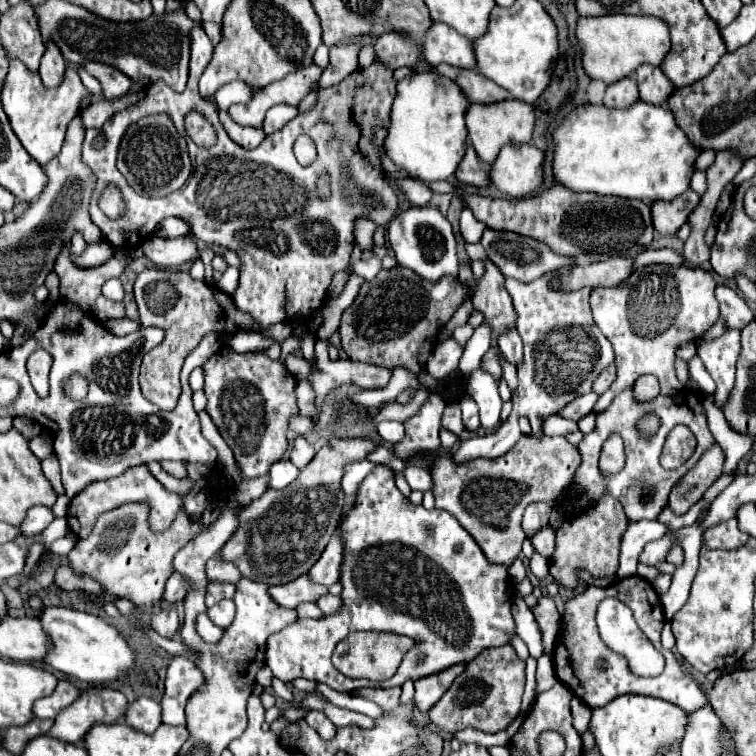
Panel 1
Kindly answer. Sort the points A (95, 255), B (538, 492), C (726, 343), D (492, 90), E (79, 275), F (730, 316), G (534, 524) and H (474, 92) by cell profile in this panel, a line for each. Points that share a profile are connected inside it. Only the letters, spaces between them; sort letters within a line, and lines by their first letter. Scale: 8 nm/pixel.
A
B
C
D H
E
F
G

